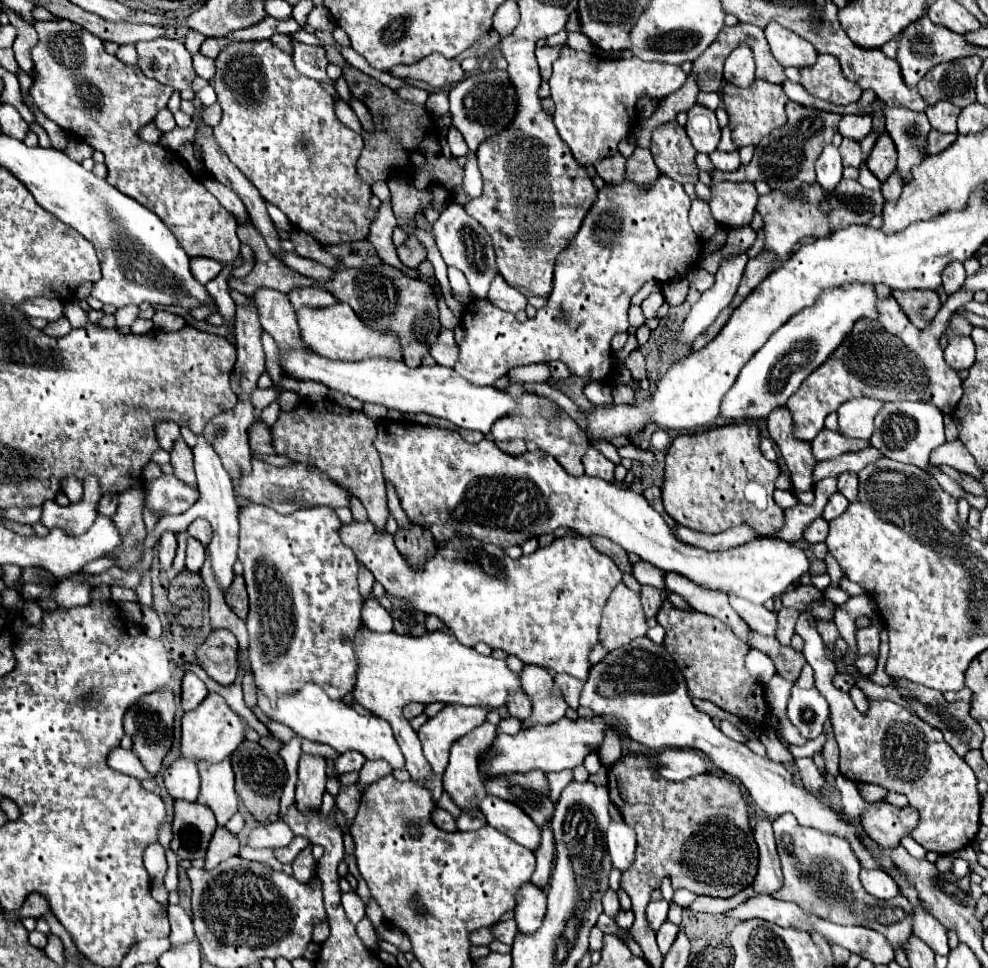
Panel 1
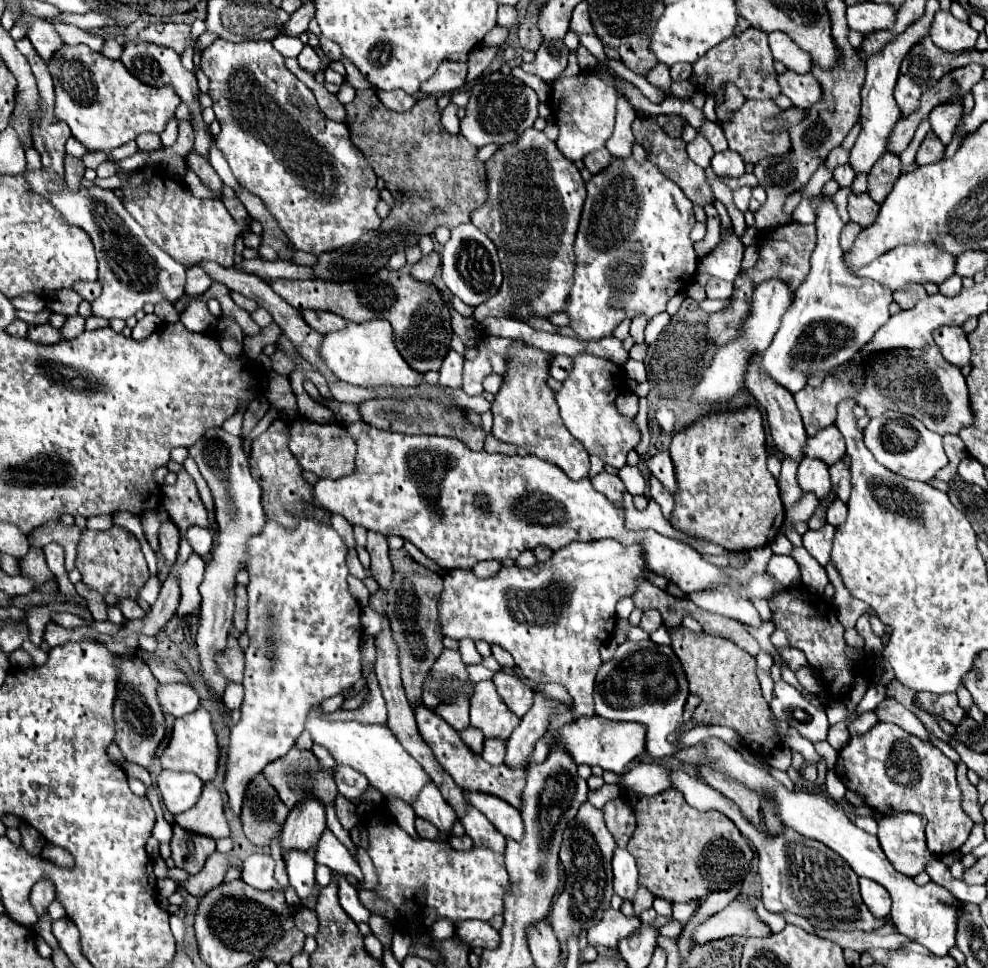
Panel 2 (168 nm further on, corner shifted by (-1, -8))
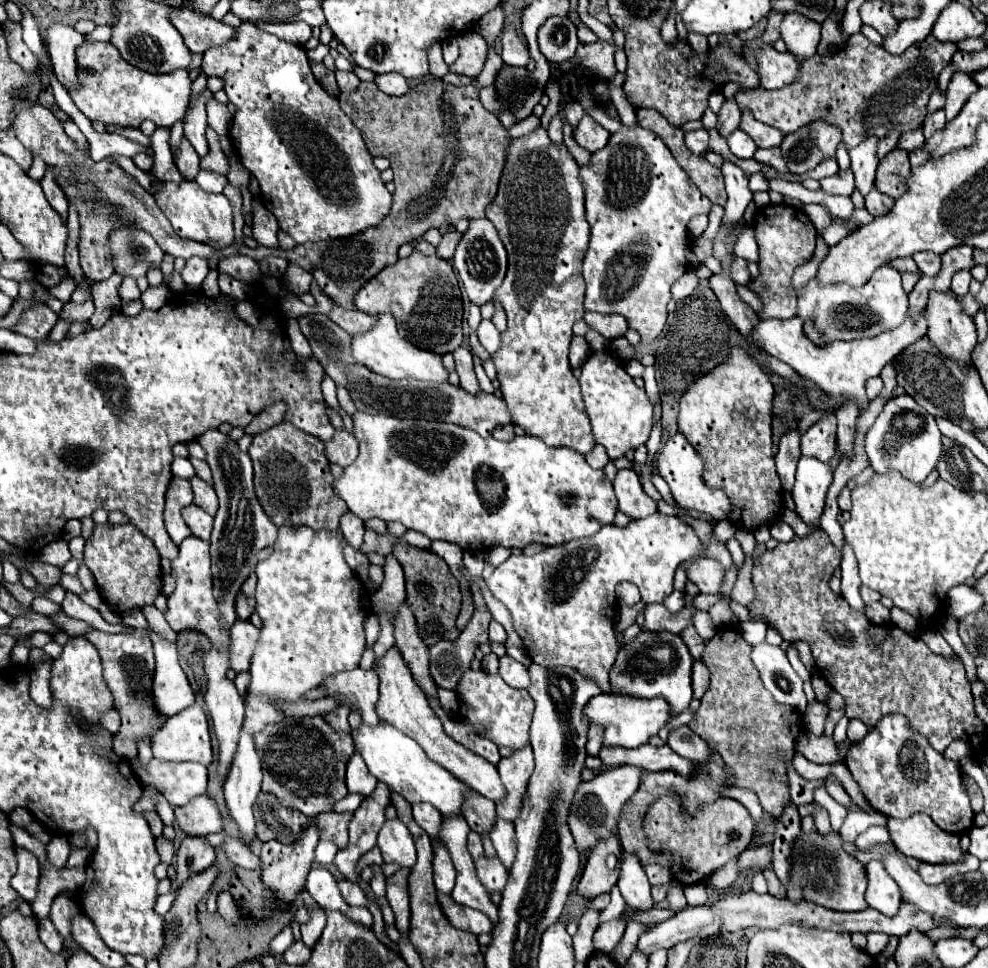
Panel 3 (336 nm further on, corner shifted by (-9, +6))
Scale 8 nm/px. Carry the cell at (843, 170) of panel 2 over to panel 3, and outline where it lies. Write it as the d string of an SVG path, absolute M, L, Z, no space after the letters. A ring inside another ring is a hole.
M841 170L831 178L821 180L821 190L831 196L851 196L855 190L855 182L851 170Z

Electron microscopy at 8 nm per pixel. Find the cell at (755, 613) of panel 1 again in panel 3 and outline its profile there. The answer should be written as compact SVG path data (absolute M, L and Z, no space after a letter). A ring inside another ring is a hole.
M699 558L685 562L685 574L703 594L719 594L725 572L717 560Z

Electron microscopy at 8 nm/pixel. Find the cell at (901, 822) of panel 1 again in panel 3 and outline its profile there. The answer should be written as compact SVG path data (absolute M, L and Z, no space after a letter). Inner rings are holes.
M915 814L907 820L887 820L891 842L905 856L913 856L927 864L963 862L963 850L957 834L939 830L931 818Z

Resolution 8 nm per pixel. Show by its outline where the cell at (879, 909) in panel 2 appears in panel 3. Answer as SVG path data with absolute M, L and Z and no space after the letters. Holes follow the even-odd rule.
M871 860L865 869L868 878L865 890L867 904L885 916L895 916L901 906L899 886L895 884L895 880L891 880L891 876L879 860Z

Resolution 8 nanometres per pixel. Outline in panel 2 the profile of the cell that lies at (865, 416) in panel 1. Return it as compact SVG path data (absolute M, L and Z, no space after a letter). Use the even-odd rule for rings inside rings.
M827 426L815 434L815 438L807 440L805 456L809 458L823 458L829 466L839 462L845 456L845 438L837 426Z

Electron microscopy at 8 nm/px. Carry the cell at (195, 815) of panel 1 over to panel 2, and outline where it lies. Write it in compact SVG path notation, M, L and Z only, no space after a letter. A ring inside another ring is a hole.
M173 824L173 838L171 838L171 858L175 860L177 868L187 870L189 874L197 874L207 856L215 852L215 840L203 834L189 832L179 824Z

